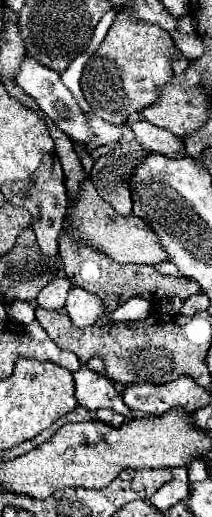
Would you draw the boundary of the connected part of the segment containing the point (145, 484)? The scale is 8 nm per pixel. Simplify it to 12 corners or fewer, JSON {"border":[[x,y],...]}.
{"border":[[170,468],[136,470],[132,490],[150,498],[172,478]]}

